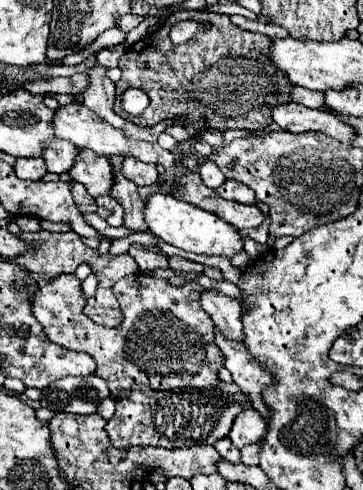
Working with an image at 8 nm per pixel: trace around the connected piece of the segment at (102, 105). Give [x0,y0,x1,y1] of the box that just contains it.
[81,65,157,143]

